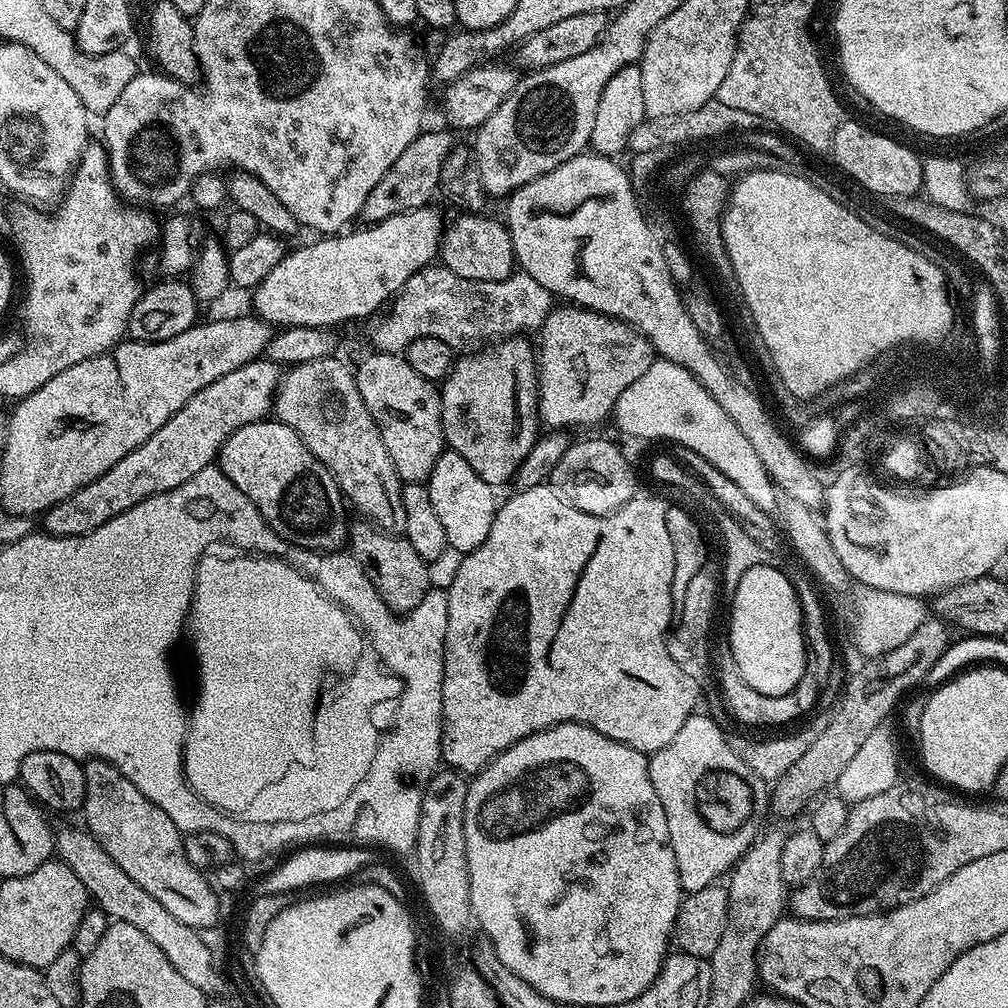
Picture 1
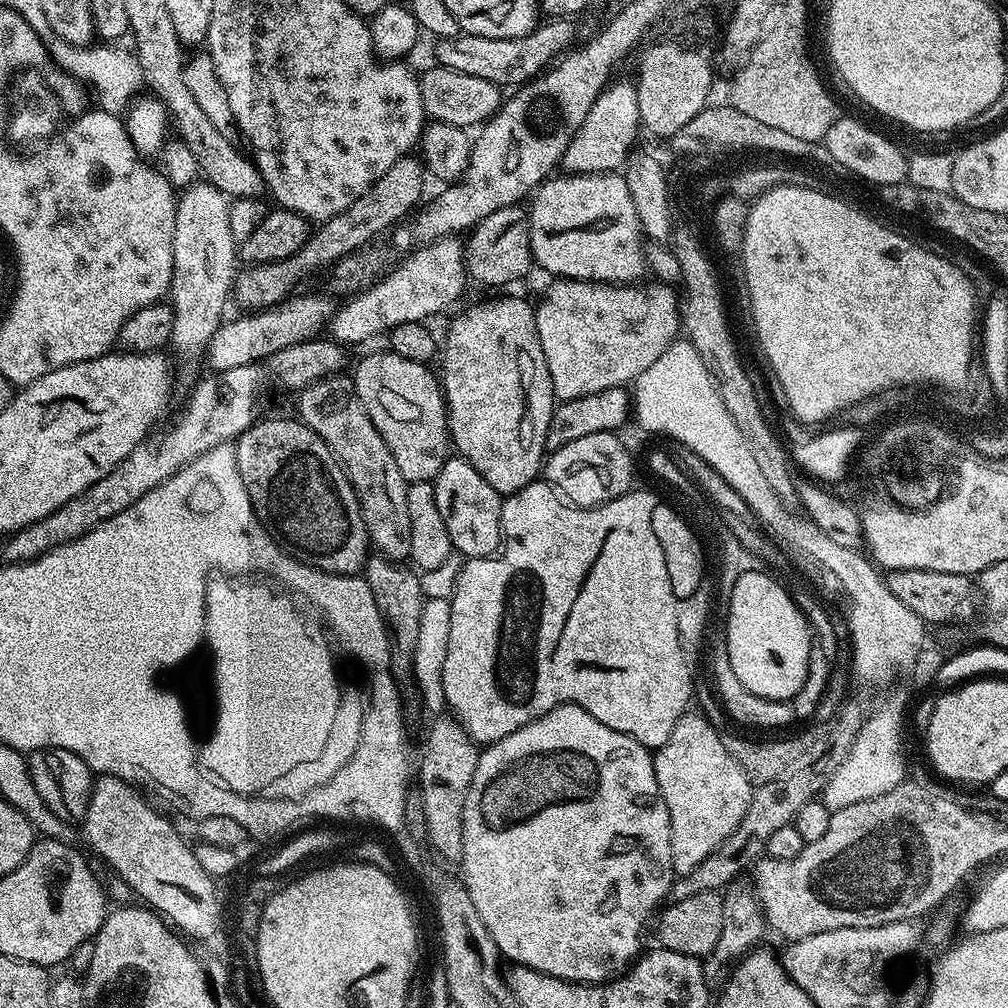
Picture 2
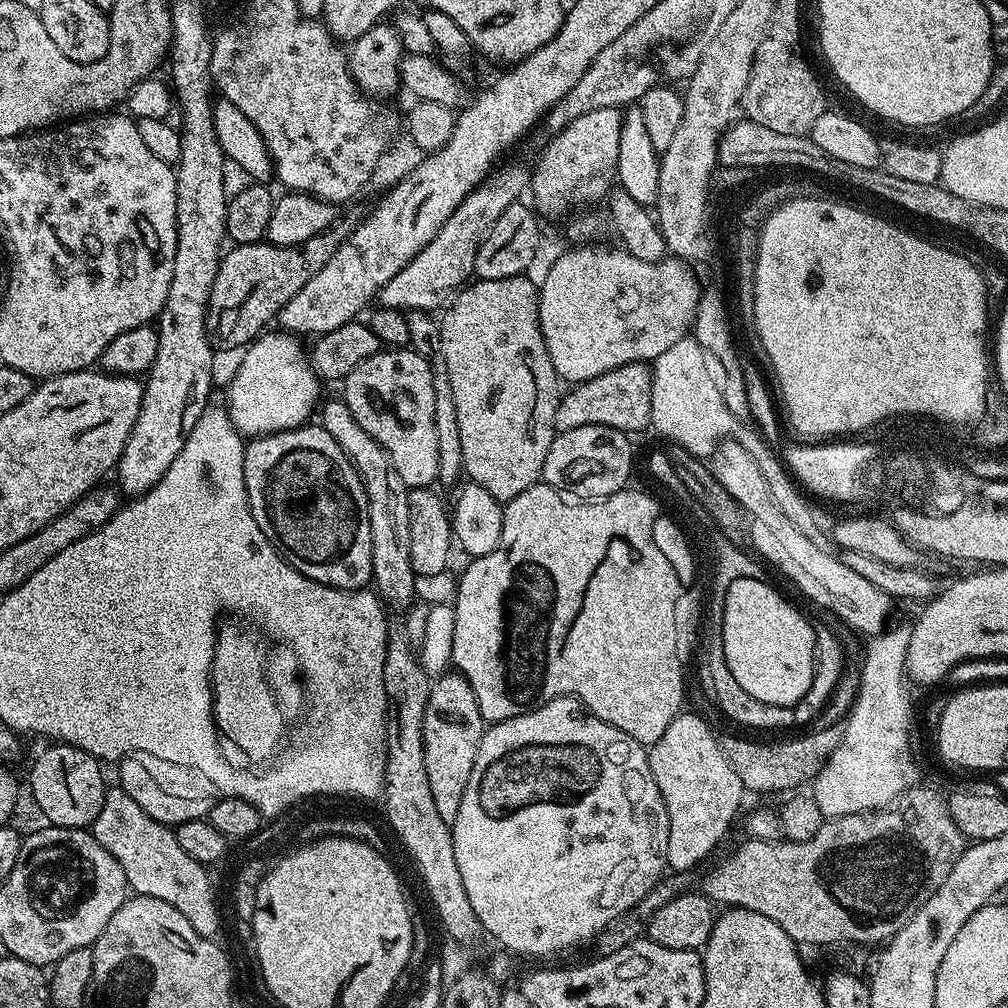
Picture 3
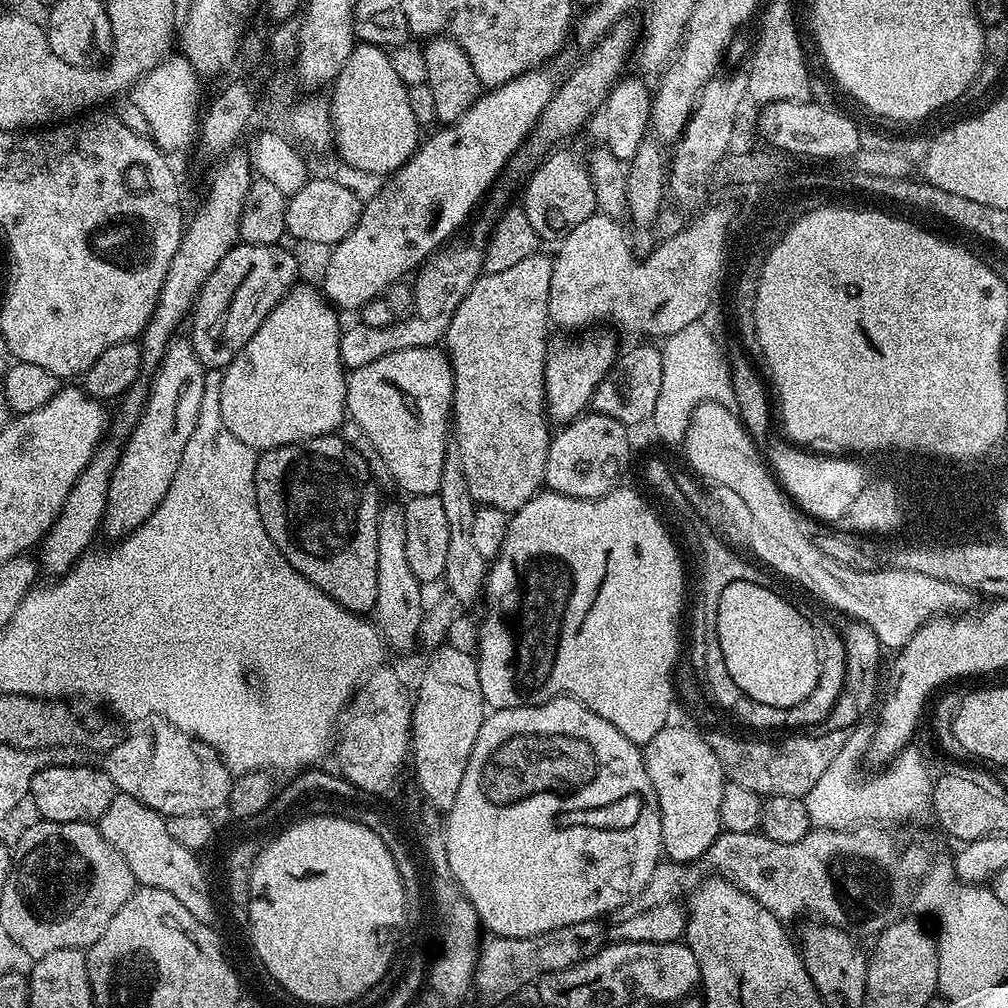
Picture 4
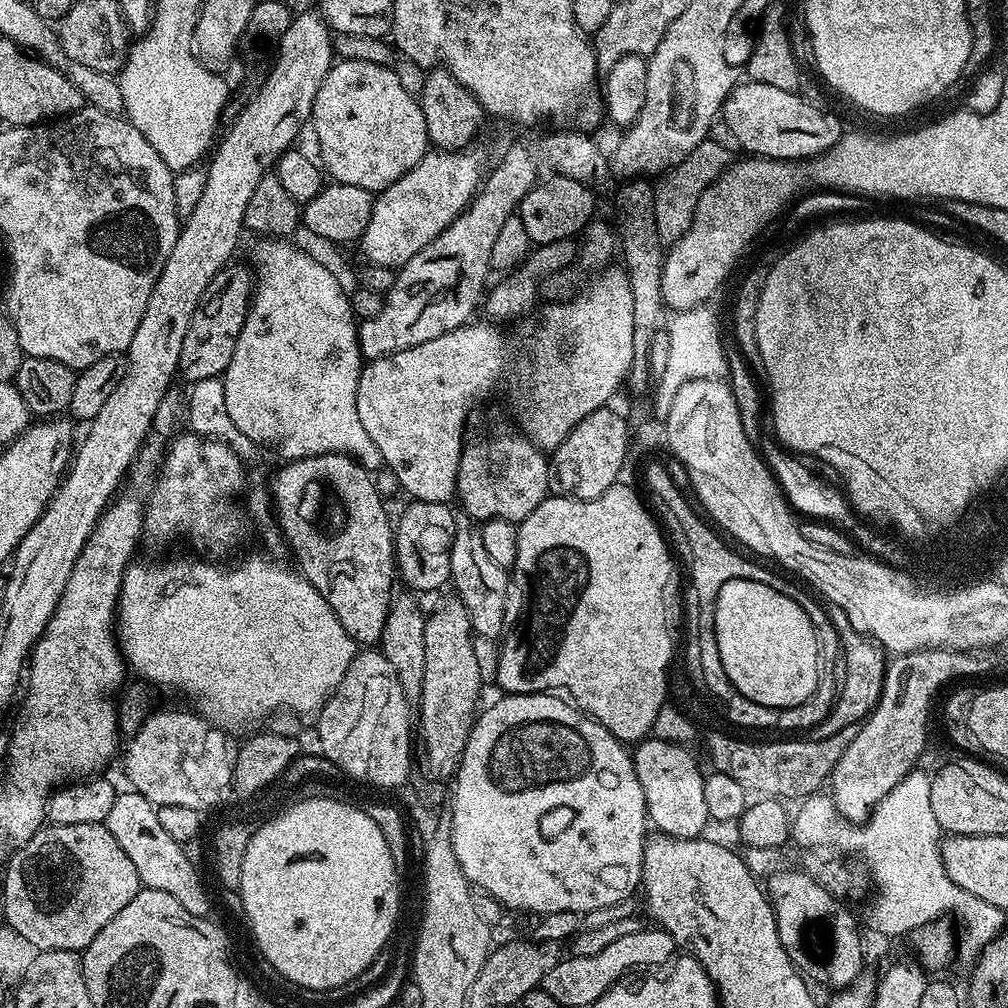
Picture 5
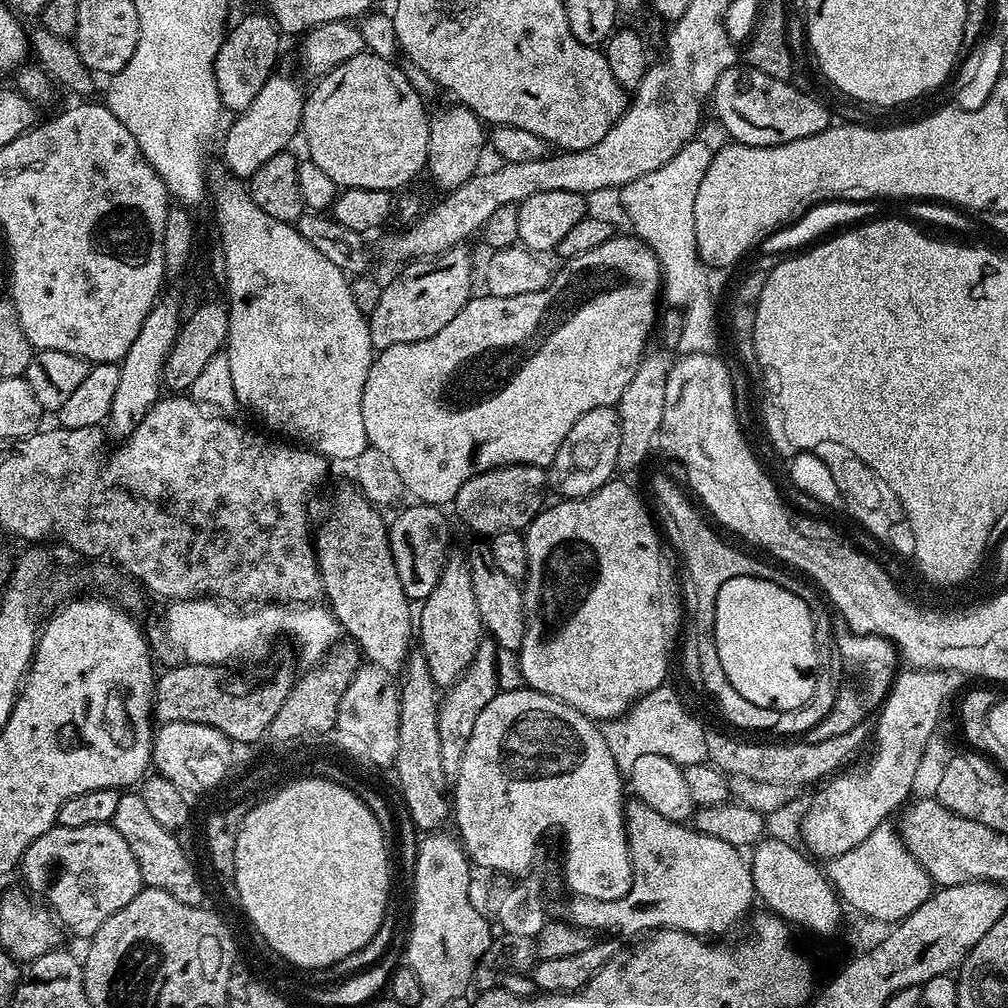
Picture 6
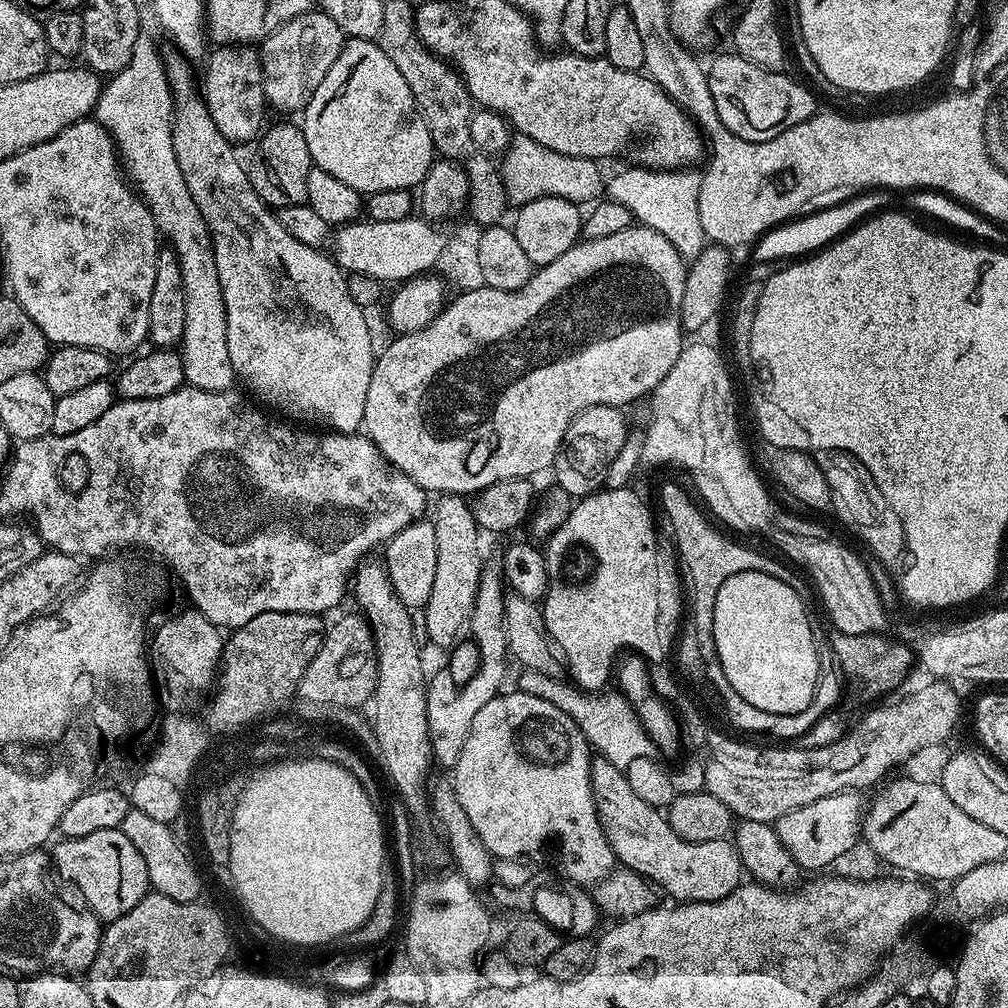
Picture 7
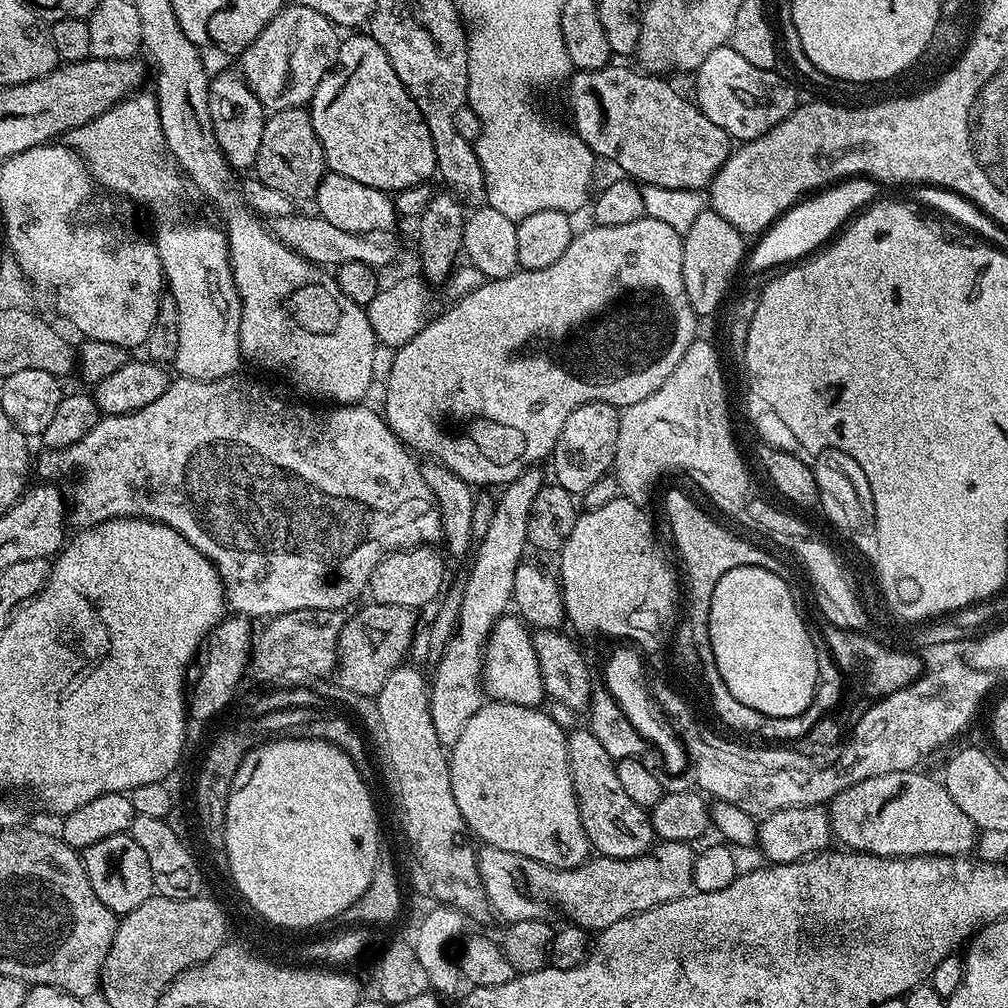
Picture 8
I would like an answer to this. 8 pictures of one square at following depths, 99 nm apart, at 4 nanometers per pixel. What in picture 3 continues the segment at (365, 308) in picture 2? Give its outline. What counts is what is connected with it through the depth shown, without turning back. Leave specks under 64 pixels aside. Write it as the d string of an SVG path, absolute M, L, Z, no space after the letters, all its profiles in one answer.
M508 164L499 168L491 178L482 181L471 194L455 208L454 214L443 224L438 234L406 266L402 268L383 287L378 297L379 303L386 308L394 308L403 312L414 309L433 311L439 309L451 294L468 281L475 273L477 252L482 242L498 218L510 205L517 203L531 187L531 165Z

